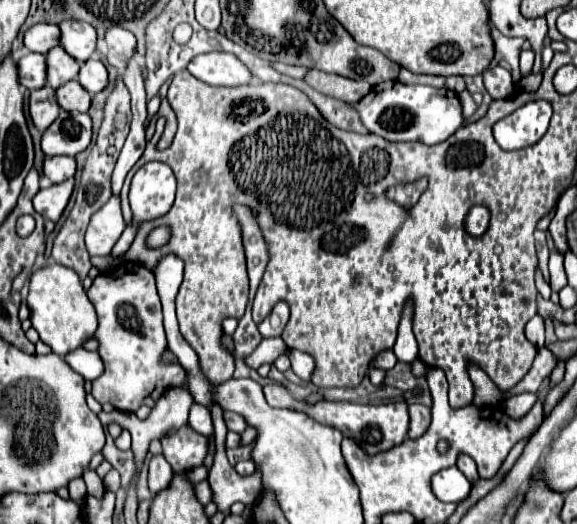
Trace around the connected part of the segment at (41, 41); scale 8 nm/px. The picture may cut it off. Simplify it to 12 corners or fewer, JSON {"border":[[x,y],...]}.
{"border":[[38,23],[26,31],[28,51],[60,45],[60,27]]}

